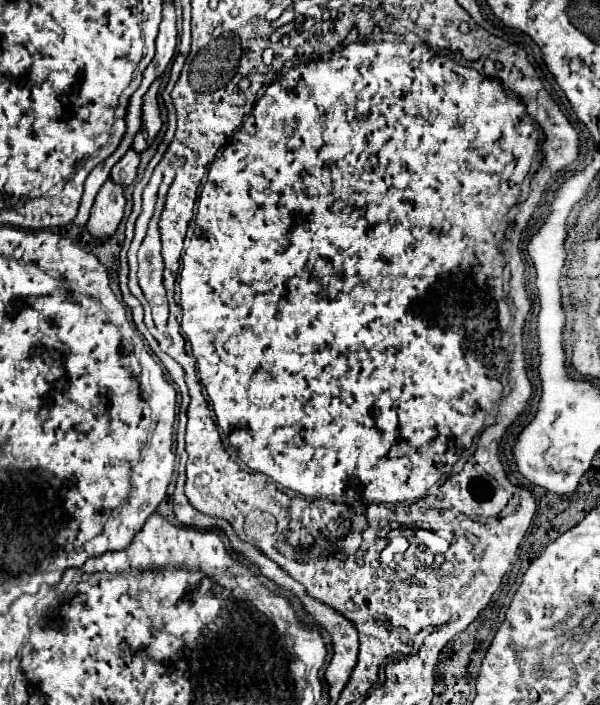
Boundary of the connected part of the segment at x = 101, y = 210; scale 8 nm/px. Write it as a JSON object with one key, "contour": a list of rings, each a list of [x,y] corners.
{"contour":[[[107,180],[101,186],[101,190],[95,198],[95,204],[91,208],[91,218],[85,226],[87,232],[97,240],[111,238],[123,218],[123,208],[125,208],[123,188],[115,186],[111,180]]]}

